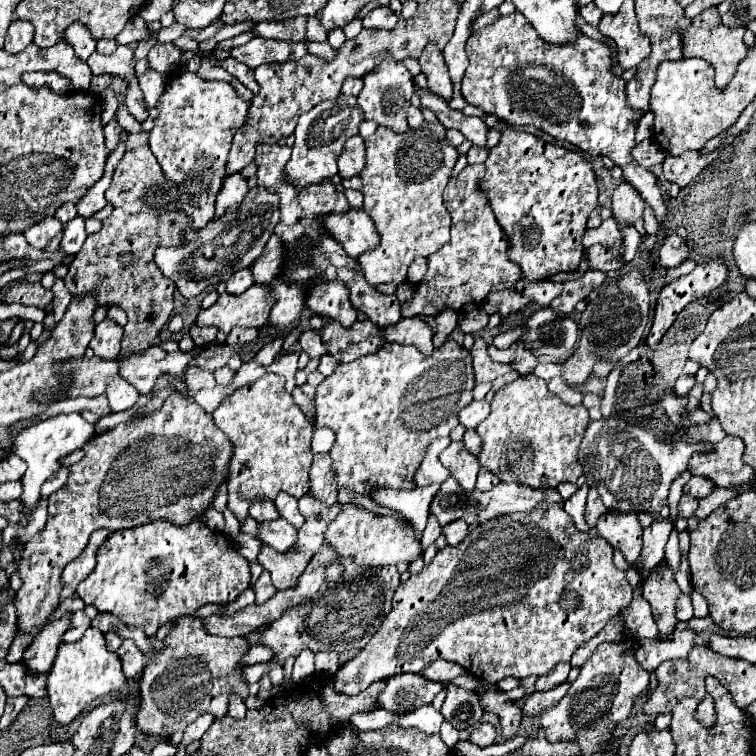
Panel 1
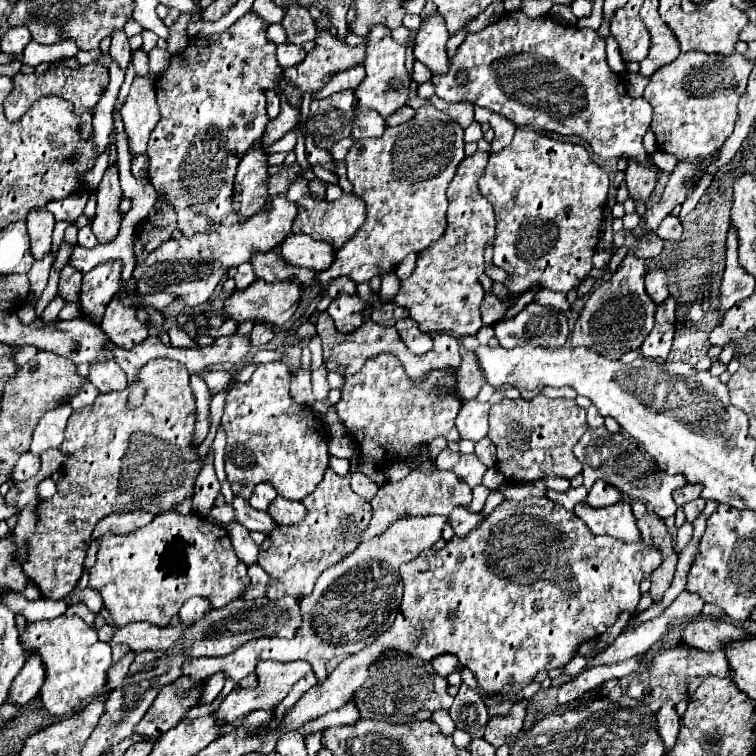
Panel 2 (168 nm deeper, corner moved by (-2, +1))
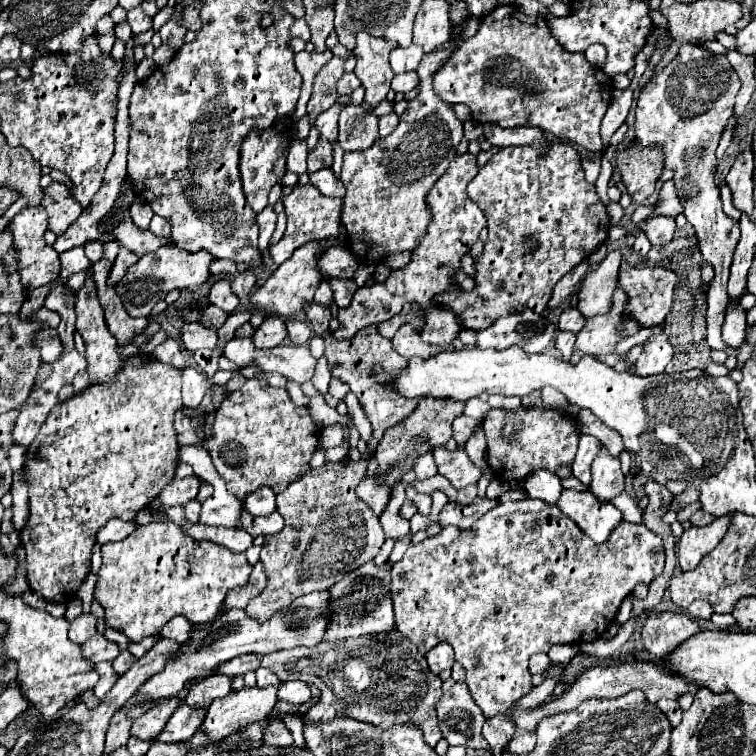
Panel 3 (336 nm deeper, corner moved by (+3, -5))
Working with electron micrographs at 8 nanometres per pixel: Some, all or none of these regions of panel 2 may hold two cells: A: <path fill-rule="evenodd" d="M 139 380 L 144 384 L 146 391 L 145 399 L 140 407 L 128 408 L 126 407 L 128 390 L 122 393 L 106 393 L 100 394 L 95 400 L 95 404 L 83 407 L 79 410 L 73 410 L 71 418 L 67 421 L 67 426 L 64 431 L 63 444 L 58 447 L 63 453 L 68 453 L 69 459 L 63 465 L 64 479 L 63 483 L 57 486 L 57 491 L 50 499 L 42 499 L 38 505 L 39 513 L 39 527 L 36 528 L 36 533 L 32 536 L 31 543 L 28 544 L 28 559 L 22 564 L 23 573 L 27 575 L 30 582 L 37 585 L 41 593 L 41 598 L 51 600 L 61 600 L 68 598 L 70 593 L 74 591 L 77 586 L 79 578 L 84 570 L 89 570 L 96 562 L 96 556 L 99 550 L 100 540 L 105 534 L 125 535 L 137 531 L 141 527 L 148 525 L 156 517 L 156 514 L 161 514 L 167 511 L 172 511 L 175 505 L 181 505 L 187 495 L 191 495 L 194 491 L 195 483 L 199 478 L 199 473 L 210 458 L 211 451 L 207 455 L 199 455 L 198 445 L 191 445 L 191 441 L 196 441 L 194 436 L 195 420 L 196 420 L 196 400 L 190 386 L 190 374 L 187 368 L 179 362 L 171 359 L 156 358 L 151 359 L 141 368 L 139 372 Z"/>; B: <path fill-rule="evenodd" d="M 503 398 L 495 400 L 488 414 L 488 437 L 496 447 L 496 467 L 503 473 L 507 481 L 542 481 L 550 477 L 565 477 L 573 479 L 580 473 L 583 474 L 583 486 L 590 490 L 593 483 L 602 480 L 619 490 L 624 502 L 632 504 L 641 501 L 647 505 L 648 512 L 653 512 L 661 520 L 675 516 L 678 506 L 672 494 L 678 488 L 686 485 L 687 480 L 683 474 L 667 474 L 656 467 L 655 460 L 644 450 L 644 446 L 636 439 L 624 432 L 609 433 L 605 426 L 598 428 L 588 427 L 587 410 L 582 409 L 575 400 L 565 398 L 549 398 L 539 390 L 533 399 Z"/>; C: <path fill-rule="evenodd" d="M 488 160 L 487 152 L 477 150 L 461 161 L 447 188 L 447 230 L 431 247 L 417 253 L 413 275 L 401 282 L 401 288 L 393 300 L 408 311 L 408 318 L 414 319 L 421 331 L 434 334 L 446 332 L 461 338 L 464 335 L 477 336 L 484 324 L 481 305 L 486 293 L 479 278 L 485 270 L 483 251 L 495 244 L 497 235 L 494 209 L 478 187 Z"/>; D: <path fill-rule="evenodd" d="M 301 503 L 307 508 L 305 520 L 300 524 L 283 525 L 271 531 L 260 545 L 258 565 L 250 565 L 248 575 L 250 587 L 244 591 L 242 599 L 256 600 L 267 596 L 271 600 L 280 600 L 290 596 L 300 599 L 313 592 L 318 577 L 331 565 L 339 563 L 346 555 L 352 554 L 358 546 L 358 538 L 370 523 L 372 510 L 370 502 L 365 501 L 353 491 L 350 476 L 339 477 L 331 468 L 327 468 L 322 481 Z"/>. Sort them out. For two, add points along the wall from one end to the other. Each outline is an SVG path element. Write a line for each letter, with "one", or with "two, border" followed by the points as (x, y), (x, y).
A: two, border (155, 514), (151, 511), (113, 511), (105, 516), (91, 531), (83, 559), (84, 569)
B: two, border (588, 427), (572, 449), (574, 456), (581, 465), (582, 472)
C: one
D: two, border (258, 565), (269, 577), (265, 591), (266, 595)

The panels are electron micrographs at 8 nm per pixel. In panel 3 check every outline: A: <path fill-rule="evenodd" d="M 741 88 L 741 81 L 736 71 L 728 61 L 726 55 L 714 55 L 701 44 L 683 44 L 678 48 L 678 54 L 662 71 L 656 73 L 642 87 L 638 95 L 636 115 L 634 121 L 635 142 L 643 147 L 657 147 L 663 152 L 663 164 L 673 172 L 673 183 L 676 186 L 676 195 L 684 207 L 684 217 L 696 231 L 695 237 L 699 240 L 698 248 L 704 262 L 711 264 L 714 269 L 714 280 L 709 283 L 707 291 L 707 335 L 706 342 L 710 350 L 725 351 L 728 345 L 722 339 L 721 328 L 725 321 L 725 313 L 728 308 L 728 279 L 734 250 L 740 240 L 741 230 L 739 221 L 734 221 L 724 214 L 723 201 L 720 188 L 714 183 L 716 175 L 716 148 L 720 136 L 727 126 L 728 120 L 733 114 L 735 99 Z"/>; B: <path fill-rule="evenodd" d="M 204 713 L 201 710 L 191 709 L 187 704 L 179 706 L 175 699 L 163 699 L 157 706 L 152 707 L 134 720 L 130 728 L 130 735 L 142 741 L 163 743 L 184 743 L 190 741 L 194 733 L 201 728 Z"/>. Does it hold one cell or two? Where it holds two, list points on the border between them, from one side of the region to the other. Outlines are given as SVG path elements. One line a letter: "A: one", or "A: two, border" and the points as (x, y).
A: one
B: two, border (178, 705), (165, 722), (156, 739)

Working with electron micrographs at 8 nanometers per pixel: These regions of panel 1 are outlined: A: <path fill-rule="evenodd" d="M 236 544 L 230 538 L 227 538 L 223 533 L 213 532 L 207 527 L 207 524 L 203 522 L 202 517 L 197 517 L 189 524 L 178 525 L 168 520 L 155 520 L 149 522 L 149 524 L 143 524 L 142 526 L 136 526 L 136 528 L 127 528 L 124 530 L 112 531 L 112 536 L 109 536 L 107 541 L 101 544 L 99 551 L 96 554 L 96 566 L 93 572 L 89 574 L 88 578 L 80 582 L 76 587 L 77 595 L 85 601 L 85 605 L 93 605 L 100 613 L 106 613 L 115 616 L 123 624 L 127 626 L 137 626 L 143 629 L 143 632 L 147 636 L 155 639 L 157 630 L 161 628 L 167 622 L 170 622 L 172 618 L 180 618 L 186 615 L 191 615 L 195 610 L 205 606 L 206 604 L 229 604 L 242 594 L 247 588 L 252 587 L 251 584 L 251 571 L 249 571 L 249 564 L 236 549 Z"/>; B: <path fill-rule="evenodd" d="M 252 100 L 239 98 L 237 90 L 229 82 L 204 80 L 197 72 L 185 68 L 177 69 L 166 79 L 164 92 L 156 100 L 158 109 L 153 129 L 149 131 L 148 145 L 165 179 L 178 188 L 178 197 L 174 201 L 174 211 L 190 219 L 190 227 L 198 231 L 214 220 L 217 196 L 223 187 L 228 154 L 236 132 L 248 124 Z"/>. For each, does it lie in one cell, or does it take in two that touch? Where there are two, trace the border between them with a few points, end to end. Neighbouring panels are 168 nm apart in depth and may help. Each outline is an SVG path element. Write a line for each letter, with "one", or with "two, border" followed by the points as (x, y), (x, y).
A: one
B: one

